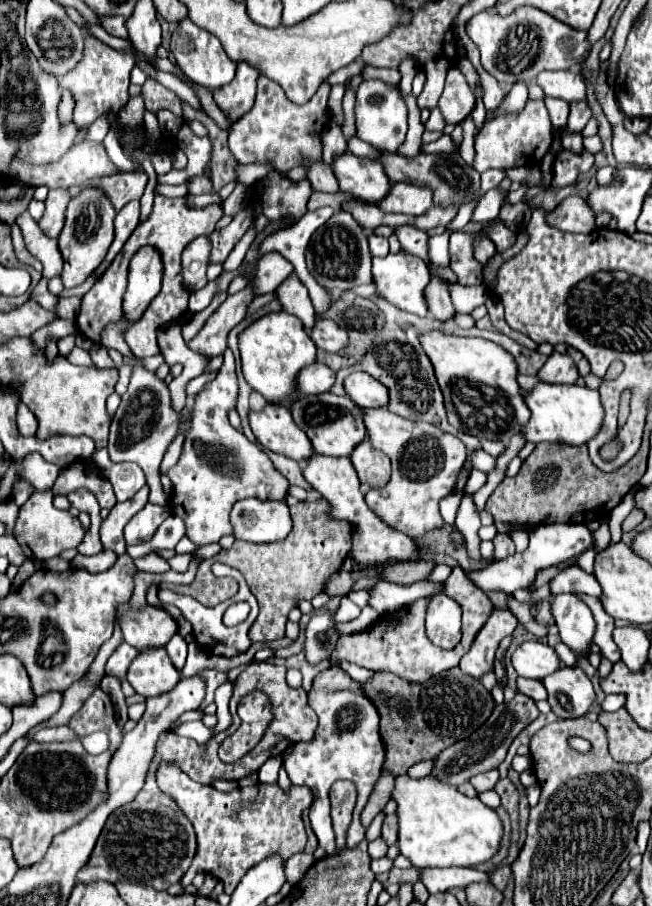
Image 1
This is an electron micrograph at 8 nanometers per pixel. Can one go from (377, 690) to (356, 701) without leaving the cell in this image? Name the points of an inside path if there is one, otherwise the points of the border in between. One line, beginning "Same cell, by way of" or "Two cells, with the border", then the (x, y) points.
Two cells, with the border (362, 684), (362, 692), (365, 694), (365, 697), (369, 698), (369, 701), (374, 702), (375, 709), (380, 717), (380, 736), (385, 746), (383, 771)

